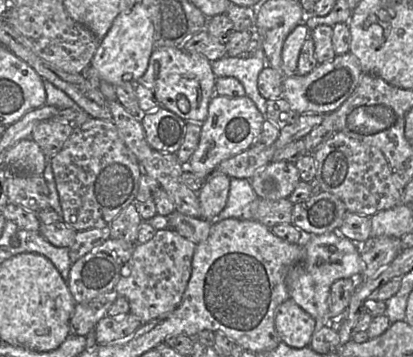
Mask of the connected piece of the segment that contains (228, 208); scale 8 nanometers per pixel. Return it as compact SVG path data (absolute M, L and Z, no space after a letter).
M230 178L227 203L213 222L228 218L253 220L252 204L256 199L249 179Z

